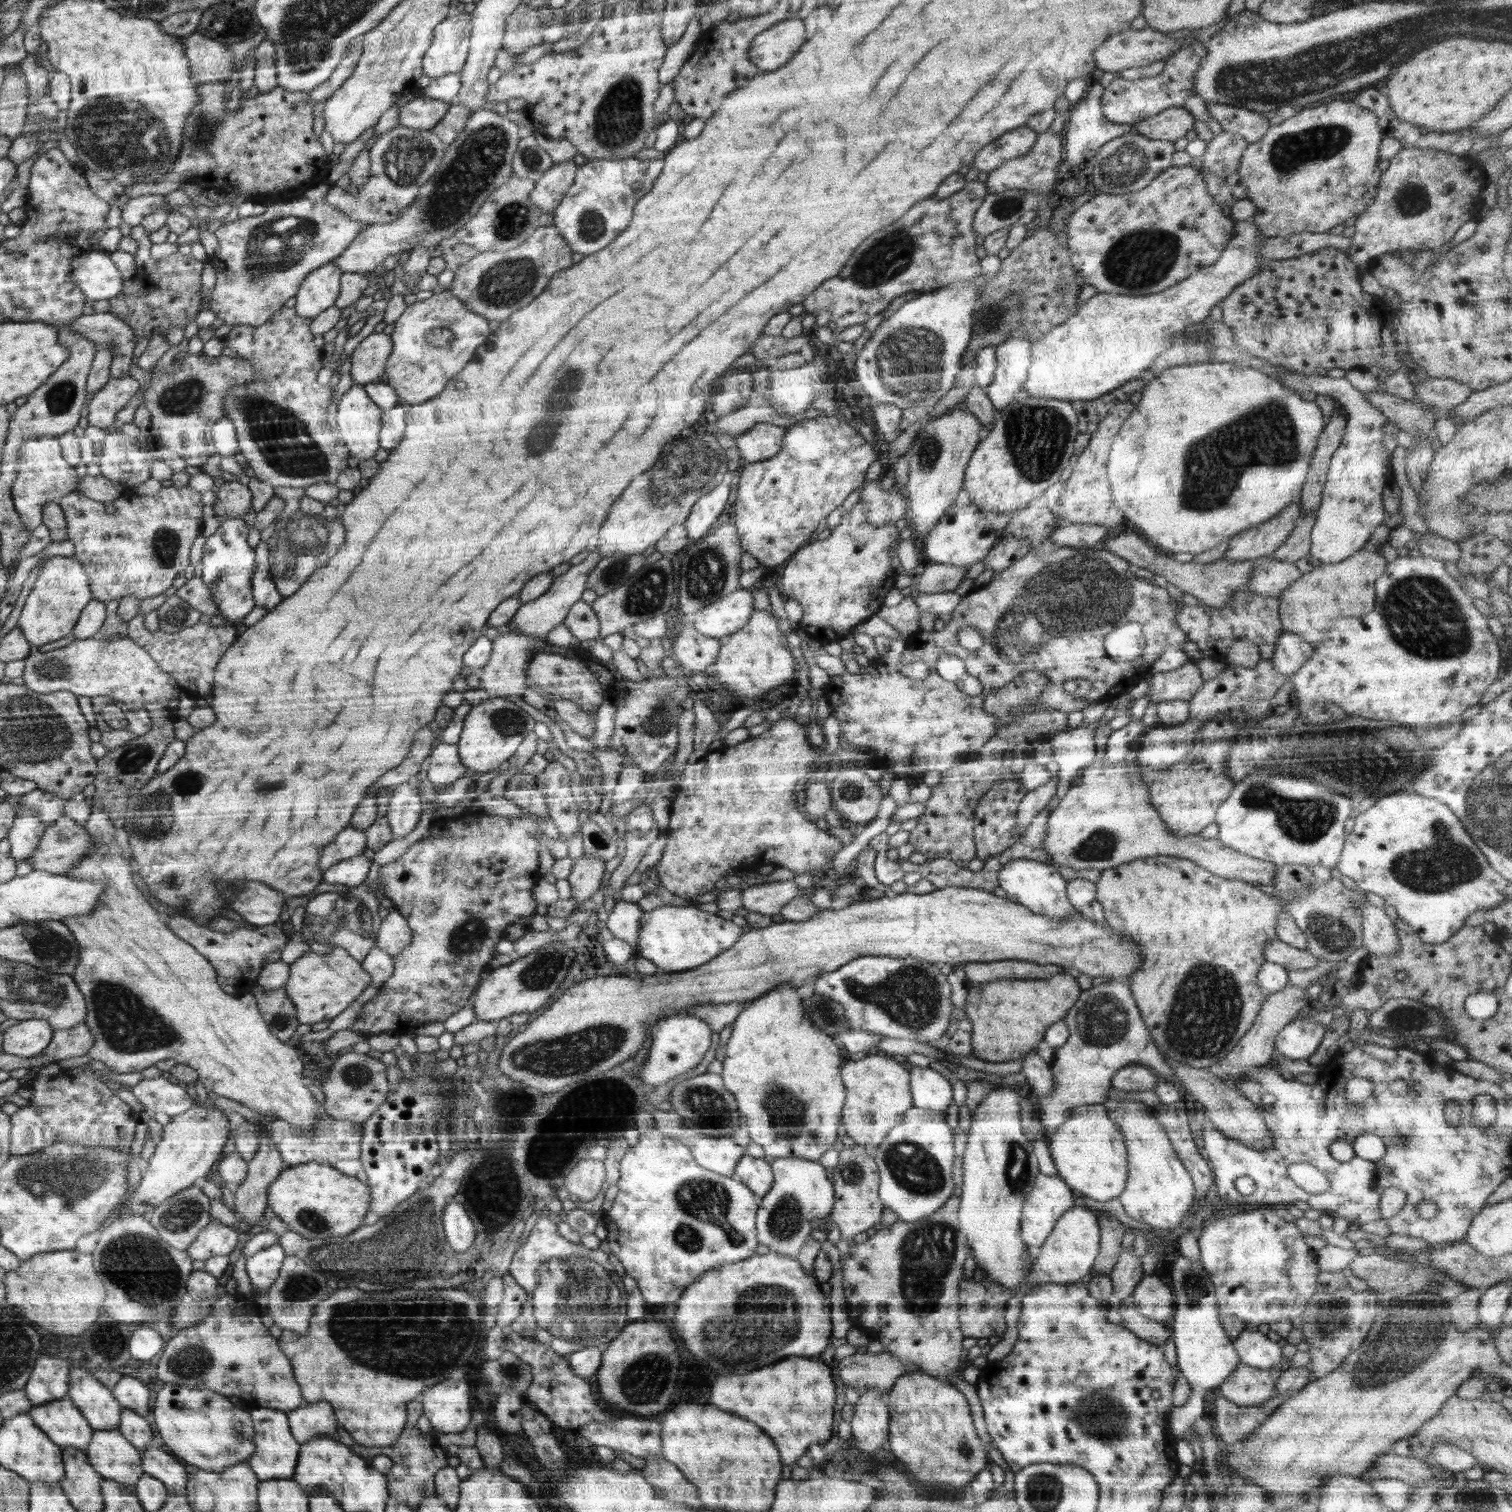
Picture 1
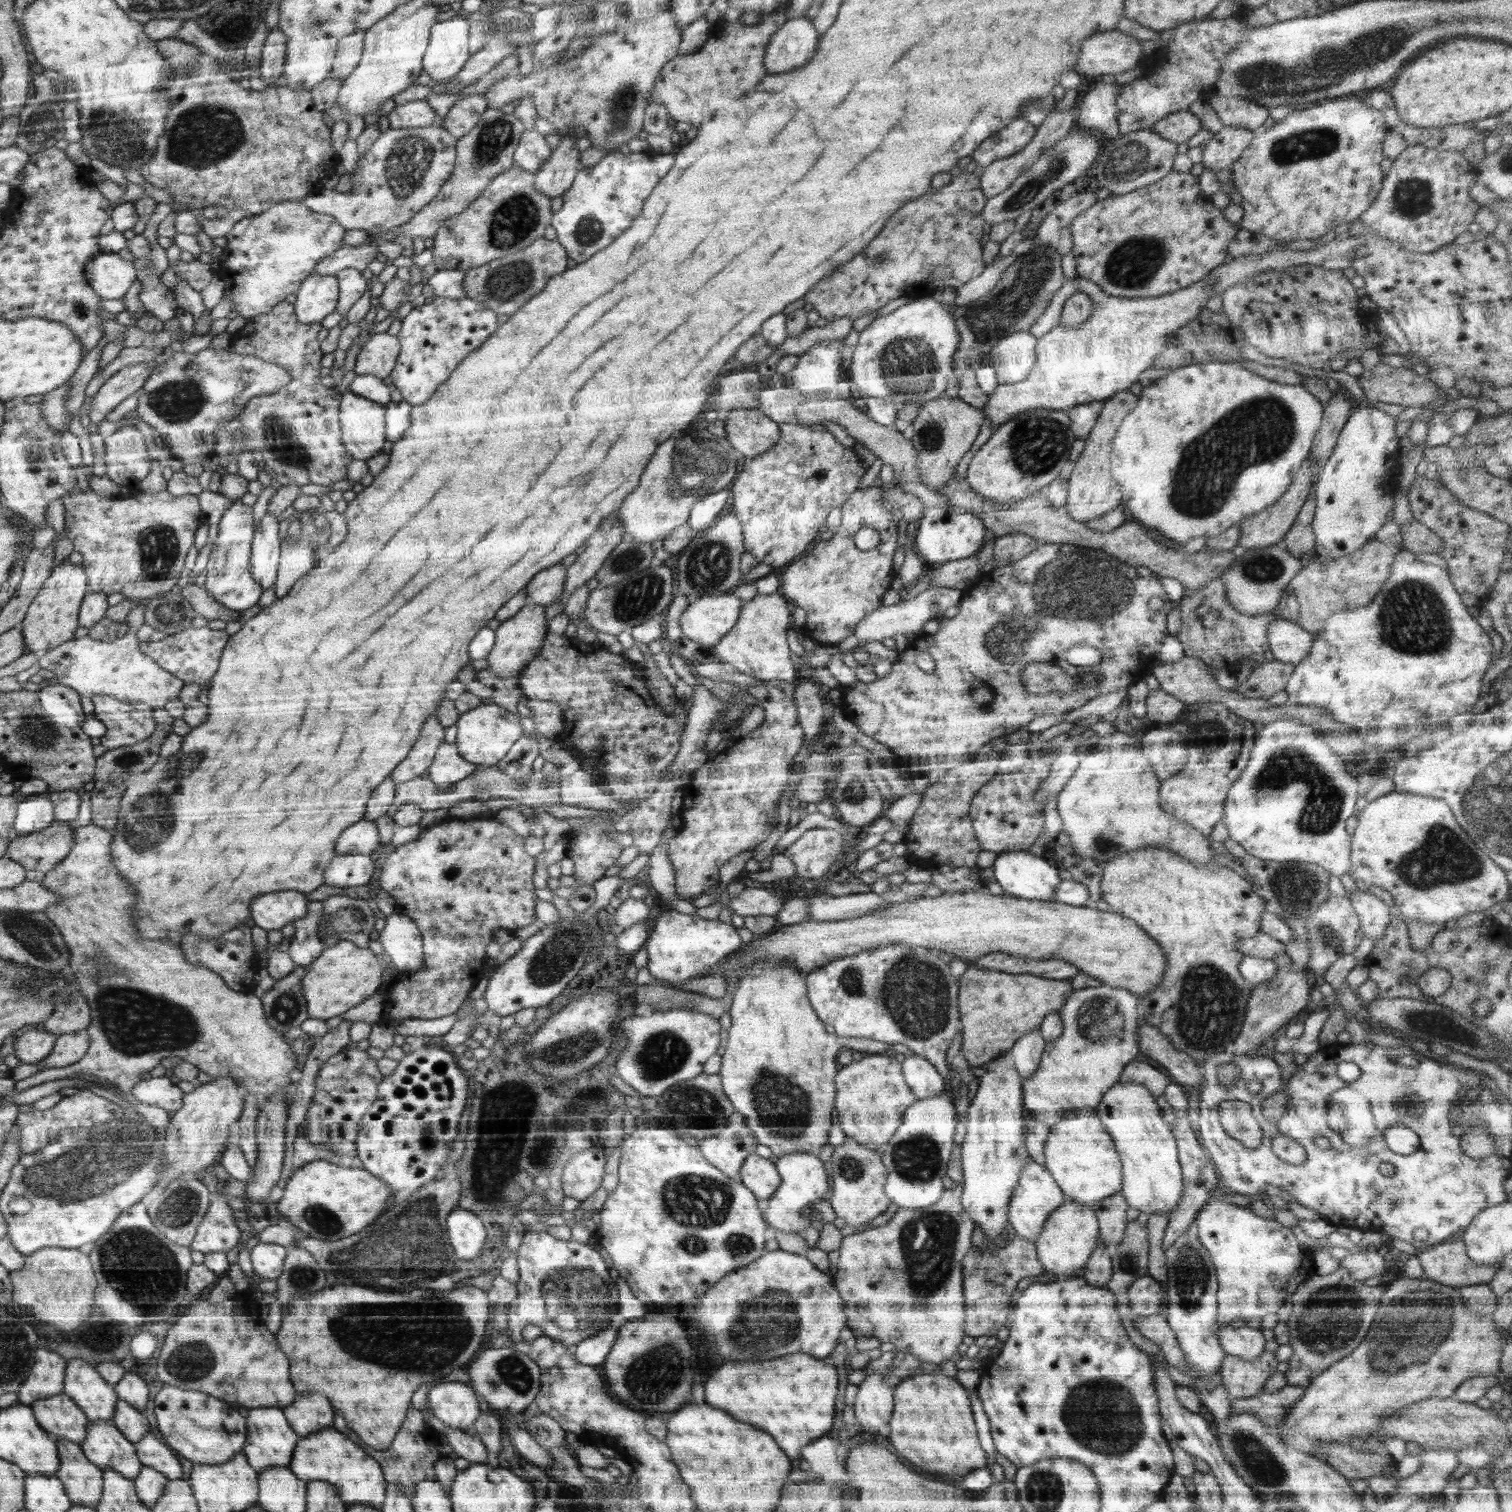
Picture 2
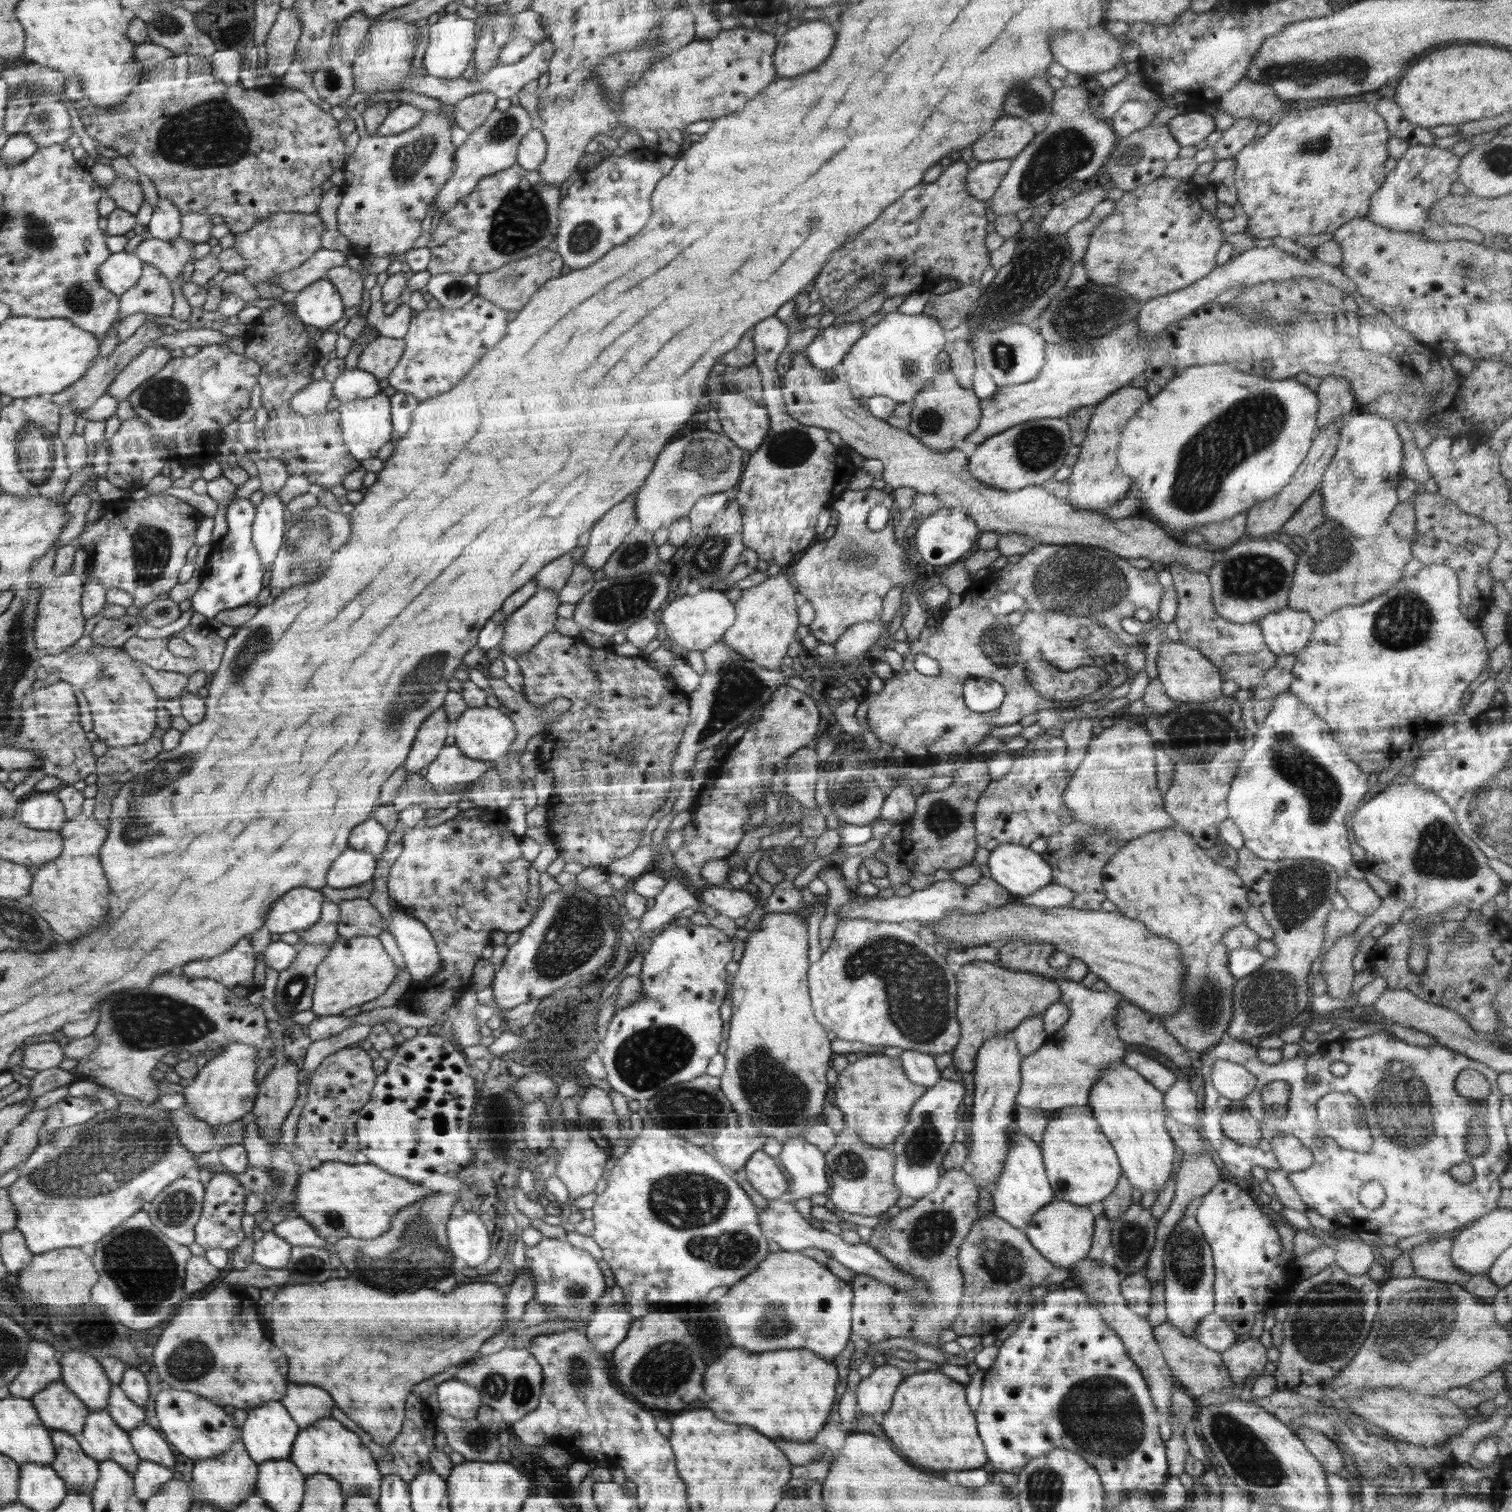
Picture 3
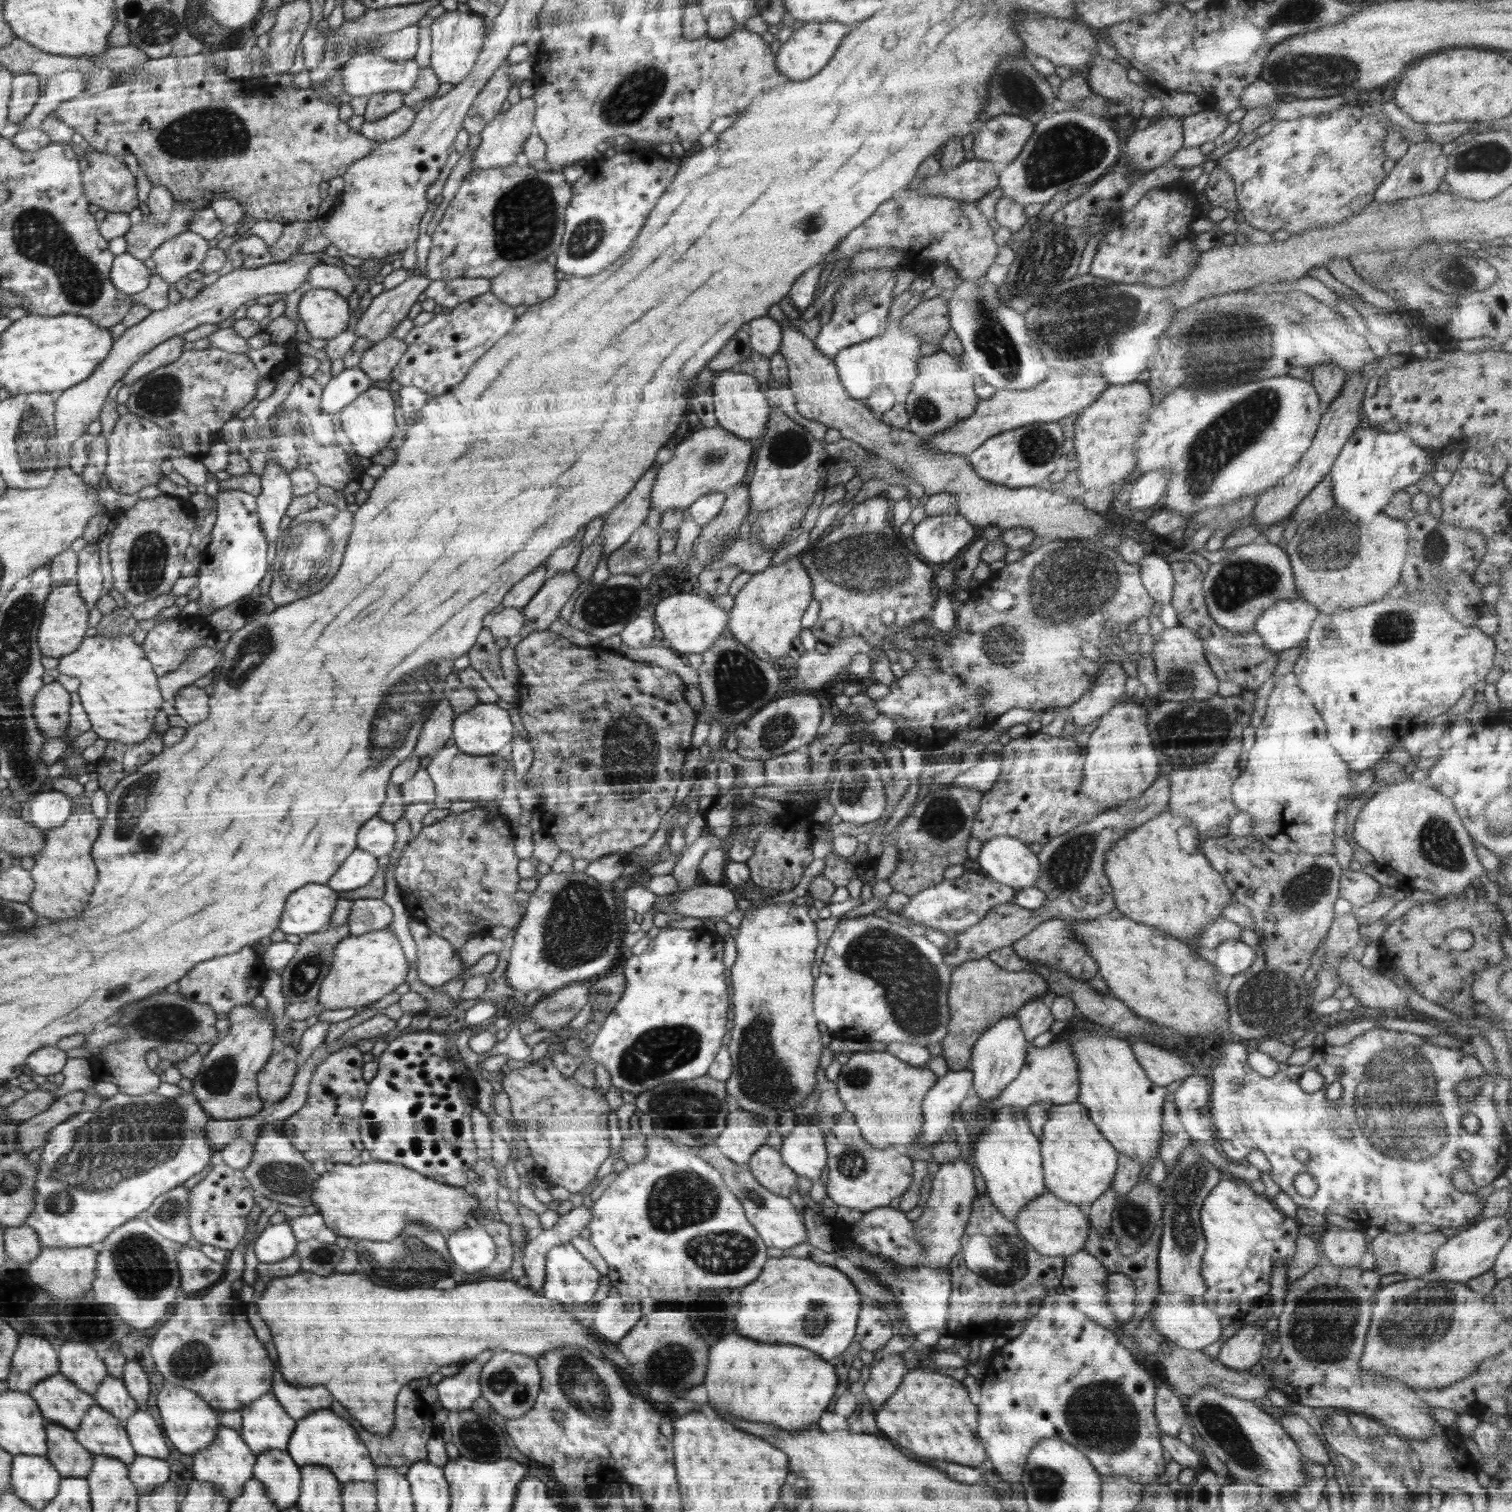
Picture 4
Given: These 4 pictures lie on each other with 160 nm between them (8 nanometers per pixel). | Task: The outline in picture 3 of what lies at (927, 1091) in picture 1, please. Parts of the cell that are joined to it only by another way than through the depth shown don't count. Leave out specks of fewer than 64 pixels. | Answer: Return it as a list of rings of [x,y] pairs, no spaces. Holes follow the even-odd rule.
[[[903,1049],[899,1061],[912,1084],[920,1084],[930,1089],[941,1079],[941,1072],[938,1071],[935,1057],[932,1055]]]

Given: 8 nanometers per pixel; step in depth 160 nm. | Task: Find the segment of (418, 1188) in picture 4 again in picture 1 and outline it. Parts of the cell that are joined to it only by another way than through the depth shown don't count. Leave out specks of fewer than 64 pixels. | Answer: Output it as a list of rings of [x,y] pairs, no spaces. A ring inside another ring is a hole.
[[[308,1162],[284,1170],[269,1187],[268,1204],[276,1216],[287,1224],[288,1231],[296,1232],[307,1239],[344,1237],[357,1231],[364,1221],[366,1212],[371,1208],[371,1188],[364,1181],[340,1172],[332,1165]]]

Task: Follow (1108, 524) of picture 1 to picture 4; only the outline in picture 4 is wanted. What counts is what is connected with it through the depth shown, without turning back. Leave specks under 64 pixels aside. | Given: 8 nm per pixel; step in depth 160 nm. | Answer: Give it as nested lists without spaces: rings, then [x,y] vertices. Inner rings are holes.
[[[1134,381],[1128,384],[1108,385],[1100,396],[1080,414],[1074,425],[1073,448],[1078,461],[1080,484],[1088,490],[1100,490],[1124,484],[1136,471],[1136,439],[1139,430],[1150,417],[1153,400],[1147,383]]]

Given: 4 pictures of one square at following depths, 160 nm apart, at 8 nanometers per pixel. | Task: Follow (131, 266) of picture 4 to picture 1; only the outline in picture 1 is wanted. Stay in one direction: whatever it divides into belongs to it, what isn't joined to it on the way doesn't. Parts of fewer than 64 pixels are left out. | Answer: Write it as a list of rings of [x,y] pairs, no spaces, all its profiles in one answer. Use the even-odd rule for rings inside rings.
[[[88,250],[72,260],[72,280],[90,300],[104,300],[120,295],[122,276],[110,254]]]

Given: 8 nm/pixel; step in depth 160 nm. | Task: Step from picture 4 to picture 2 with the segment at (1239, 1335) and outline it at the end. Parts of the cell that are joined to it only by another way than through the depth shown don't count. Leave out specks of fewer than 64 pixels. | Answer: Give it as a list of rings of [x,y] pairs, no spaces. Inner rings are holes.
[[[1264,1351],[1252,1360],[1226,1355],[1220,1374],[1231,1399],[1259,1395],[1266,1381],[1276,1374],[1280,1361],[1274,1353]]]

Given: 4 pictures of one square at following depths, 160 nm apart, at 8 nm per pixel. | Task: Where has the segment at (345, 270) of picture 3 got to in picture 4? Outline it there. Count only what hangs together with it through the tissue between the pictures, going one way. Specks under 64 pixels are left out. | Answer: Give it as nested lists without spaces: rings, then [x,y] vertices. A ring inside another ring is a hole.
[[[326,263],[316,264],[316,268],[312,268],[306,282],[306,288],[335,289],[337,293],[345,297],[355,292],[355,286],[354,280],[342,268]]]

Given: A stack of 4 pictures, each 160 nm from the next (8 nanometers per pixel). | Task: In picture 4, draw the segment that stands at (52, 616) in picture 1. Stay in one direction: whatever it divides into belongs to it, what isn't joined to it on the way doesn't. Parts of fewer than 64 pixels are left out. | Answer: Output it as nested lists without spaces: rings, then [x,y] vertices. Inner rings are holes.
[[[76,581],[66,582],[64,585],[52,586],[48,595],[48,612],[44,612],[44,628],[39,629],[40,649],[44,656],[58,660],[67,655],[72,655],[80,648],[80,642],[84,640],[86,622],[88,622],[88,608],[84,606],[84,599],[79,592]]]

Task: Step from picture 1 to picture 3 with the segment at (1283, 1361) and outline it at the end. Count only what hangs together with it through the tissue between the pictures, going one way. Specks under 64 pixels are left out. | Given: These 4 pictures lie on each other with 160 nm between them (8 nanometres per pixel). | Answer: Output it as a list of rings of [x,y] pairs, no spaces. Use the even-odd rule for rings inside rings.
[[[1215,1312],[1204,1316],[1195,1326],[1195,1339],[1200,1344],[1219,1353],[1243,1340],[1244,1337],[1234,1333],[1231,1325],[1225,1323],[1224,1319],[1220,1318]]]

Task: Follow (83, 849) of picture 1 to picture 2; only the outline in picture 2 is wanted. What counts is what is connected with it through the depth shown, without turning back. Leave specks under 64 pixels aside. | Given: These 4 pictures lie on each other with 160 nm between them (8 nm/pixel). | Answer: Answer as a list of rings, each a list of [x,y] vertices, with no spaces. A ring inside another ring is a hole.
[[[56,820],[43,831],[16,835],[8,847],[7,857],[43,875],[70,854],[75,840],[74,828],[70,821]]]

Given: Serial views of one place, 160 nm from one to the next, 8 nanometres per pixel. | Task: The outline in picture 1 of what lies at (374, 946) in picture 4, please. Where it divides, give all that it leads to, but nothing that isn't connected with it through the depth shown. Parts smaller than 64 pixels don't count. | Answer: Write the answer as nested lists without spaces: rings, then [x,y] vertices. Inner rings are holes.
[[[335,947],[328,954],[307,951],[296,962],[290,964],[289,979],[284,988],[288,998],[295,1004],[299,1024],[314,1024],[331,1021],[350,1002],[354,1002],[371,982],[371,974],[363,968],[361,961],[354,959],[342,947]]]

